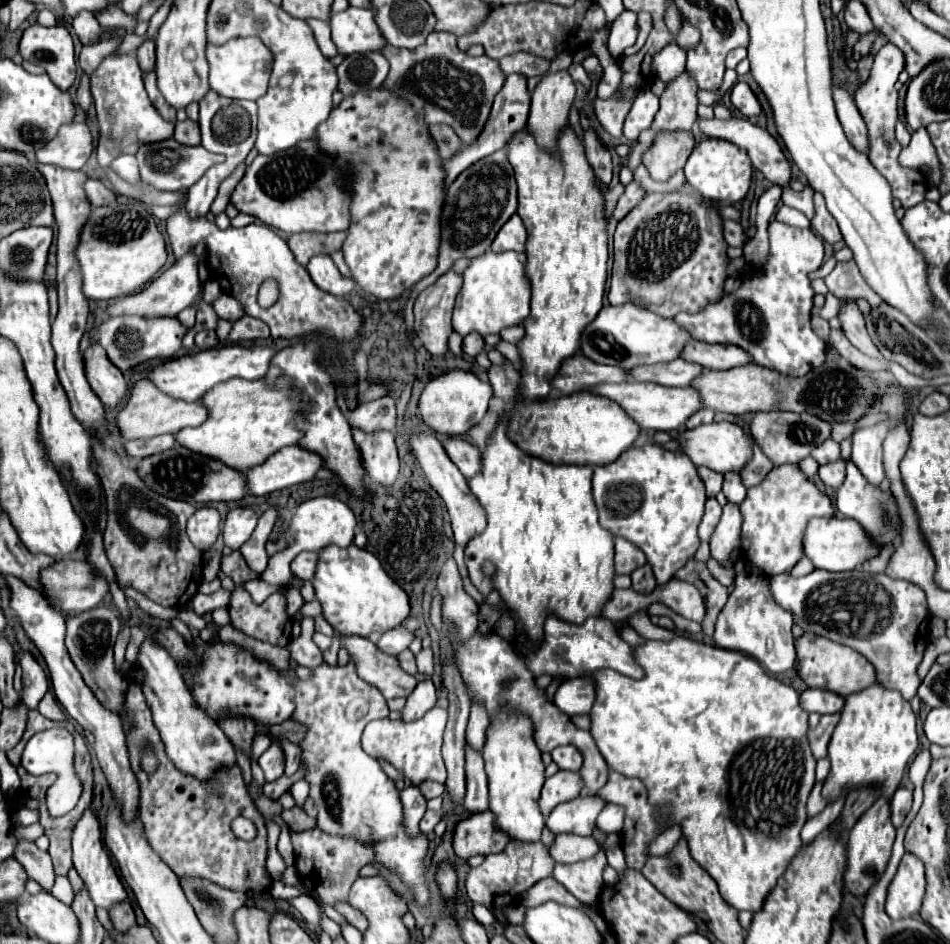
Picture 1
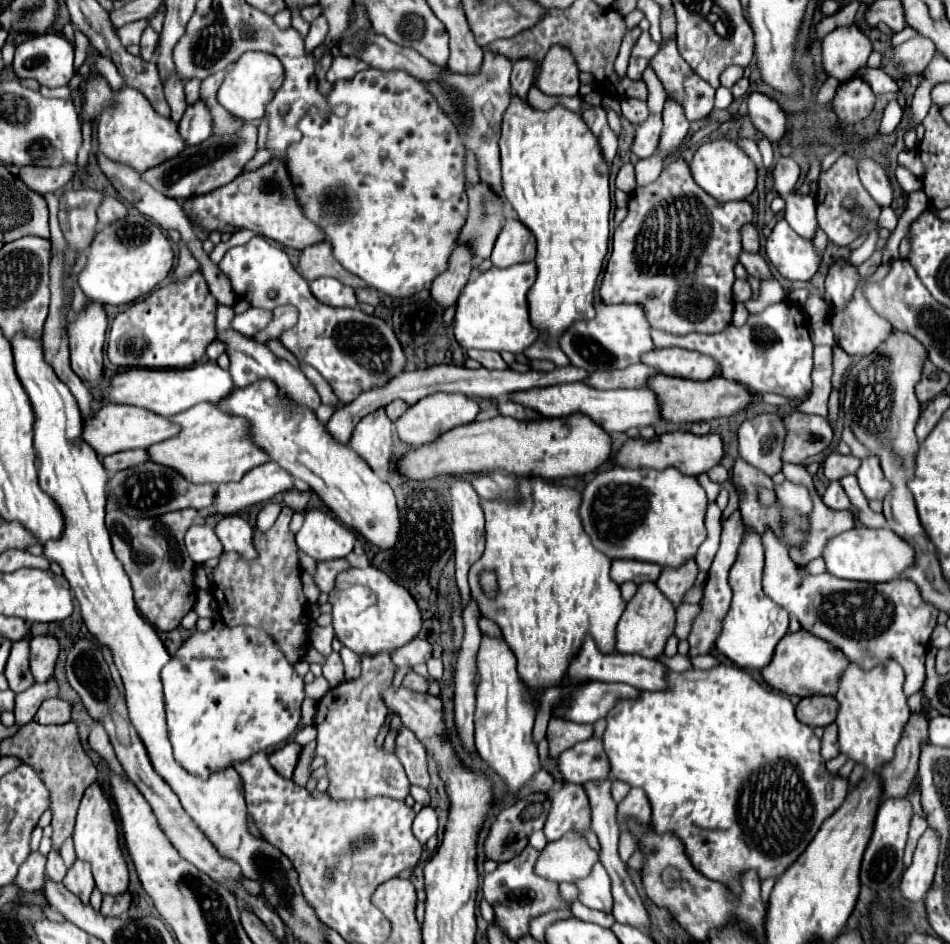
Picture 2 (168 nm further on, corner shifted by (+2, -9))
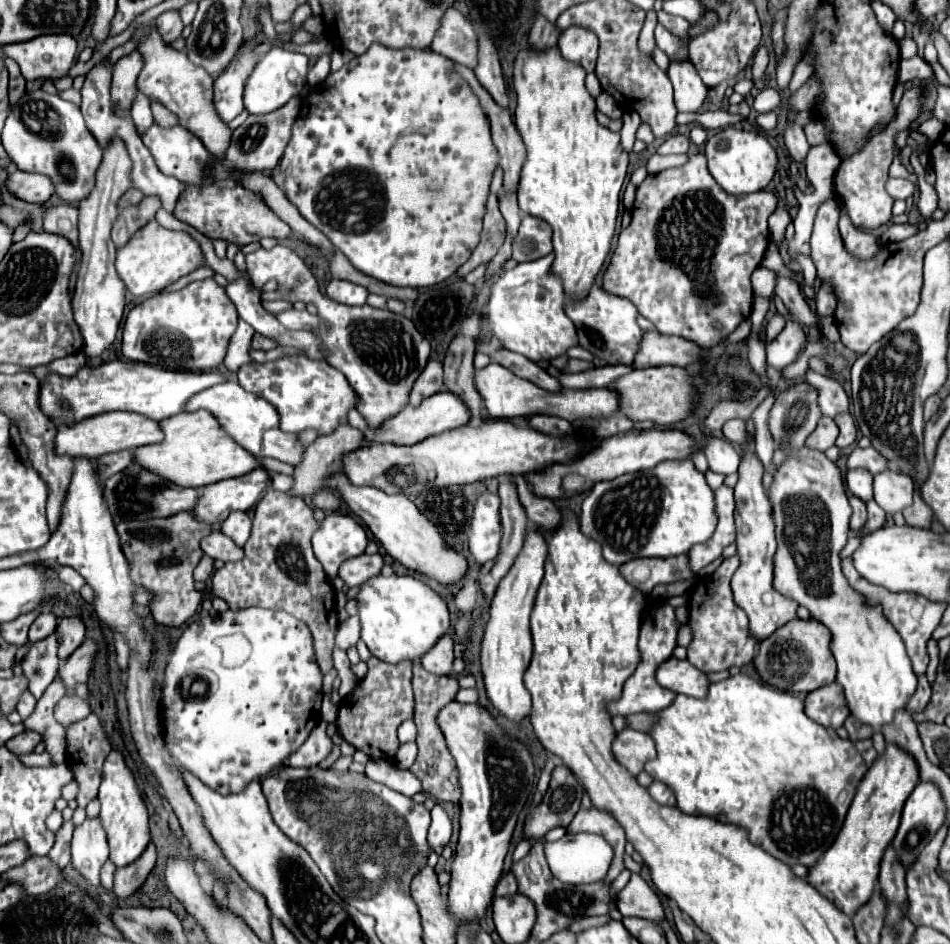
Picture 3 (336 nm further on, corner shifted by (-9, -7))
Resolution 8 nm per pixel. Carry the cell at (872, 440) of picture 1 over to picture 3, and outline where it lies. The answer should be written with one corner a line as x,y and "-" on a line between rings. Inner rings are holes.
882,471
874,475
874,501
888,513
902,511
912,501
914,483
908,475
900,475
896,471

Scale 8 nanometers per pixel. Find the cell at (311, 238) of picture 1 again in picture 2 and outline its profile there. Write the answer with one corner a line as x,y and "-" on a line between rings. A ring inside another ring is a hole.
327,241
305,247
301,251
301,259
299,259
299,273
303,275
303,279
307,281
315,281
319,277
335,277
337,281
341,281
343,285
349,285
353,289
361,289
367,287
363,283
363,279
355,277
353,273
347,273
339,261
333,257
331,245

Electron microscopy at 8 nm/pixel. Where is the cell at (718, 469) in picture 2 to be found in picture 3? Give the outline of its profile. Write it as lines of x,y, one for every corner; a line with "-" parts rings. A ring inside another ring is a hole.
712,439
706,447
704,447
708,465
714,473
722,473
722,475
730,475
738,471
740,465
740,453
736,451
734,445
730,445
728,441
722,439

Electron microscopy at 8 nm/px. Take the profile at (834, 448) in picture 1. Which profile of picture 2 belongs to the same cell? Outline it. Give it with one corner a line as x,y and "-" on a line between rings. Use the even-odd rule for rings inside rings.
831,453
831,455
825,459
823,471
825,471
825,477
827,477
829,481
837,481
837,479
849,475
849,473
857,473
859,463
861,463
861,459
857,459
857,457
853,457
853,455

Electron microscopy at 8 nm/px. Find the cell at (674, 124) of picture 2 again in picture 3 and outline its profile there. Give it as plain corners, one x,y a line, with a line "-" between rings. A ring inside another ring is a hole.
686,61
686,65
670,65
668,77
674,85
674,101
678,111
698,113
706,99
708,87
698,77
694,65
690,61

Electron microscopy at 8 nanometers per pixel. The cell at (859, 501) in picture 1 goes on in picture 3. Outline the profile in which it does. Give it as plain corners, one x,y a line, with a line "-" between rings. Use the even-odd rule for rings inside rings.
850,469
846,475
848,489
864,503
872,499
872,473
866,469

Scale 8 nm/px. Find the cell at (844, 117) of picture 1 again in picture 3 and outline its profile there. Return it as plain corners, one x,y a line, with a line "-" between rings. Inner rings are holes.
888,177
886,181
886,191
892,199
908,199
914,193
914,185
908,179
894,179

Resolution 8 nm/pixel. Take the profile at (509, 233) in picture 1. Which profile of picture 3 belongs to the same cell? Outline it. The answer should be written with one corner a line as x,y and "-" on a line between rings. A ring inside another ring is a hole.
526,215
522,219
520,231
512,243
512,259
522,263
522,261
540,259
548,253
552,253
552,229
550,229
550,225
542,219

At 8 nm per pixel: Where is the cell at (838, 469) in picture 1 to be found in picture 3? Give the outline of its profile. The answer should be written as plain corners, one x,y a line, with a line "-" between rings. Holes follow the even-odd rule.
850,495
850,507
852,507
852,517
850,517
850,529
860,529
866,521
866,505
862,499

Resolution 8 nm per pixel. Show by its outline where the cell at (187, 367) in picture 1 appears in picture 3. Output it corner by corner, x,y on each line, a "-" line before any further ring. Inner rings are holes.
110,361
100,367
90,367
86,369
86,373
78,373
74,377
50,375
48,381
42,385
42,409
46,409
48,417
60,419
62,409
58,409
58,405
62,399
70,405
70,417
74,417
74,421
82,421
106,411
134,411
162,421
182,413
190,397
194,397
196,393
226,381
228,379
218,371
170,371
146,363

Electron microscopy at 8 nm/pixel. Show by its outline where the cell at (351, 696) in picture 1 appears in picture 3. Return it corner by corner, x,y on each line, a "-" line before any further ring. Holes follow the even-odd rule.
376,657
368,661
366,677
354,687
354,693
342,699
338,707
338,733
358,751
366,753
370,759
388,759
394,761
400,741
396,729
402,721
412,719
414,713
414,695
412,695
412,661
400,661
396,665
384,663

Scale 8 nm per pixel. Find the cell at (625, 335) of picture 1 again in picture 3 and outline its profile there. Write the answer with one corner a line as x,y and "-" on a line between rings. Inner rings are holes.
594,285
586,301
578,301
578,305
566,305
566,315
576,325
578,345
590,351
598,361
624,363
624,365
630,365
634,361
634,355
638,353
644,335
644,331
636,323
638,309
634,303
616,297
612,293
606,293
604,289

